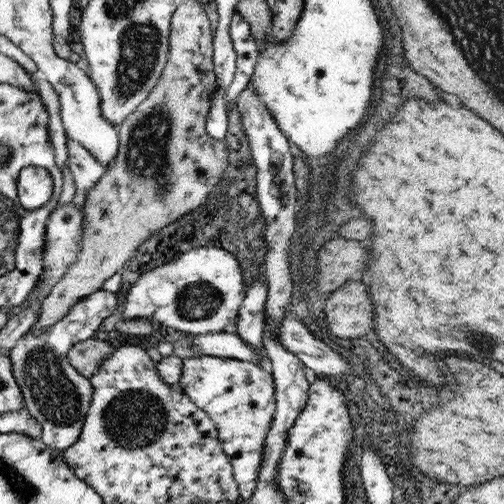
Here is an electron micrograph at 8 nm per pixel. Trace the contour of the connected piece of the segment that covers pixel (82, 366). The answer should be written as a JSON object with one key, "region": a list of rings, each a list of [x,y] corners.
{"region":[[[99,339],[83,340],[75,344],[68,352],[68,359],[73,367],[80,370],[85,377],[94,376],[99,369],[100,363],[107,359],[107,356],[114,350],[106,341]]]}

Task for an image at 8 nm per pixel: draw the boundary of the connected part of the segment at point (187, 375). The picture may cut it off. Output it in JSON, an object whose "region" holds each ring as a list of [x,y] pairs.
{"region":[[[199,354],[183,360],[181,373],[179,383],[186,394],[209,414],[218,427],[222,445],[232,460],[241,502],[250,498],[257,490],[267,435],[277,412],[272,372],[250,361]]]}

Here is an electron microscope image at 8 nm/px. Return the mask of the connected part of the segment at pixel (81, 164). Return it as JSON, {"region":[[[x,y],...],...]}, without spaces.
{"region":[[[72,139],[66,141],[69,150],[68,166],[77,188],[72,201],[77,204],[78,210],[83,210],[87,190],[101,179],[108,168],[102,166],[79,142]]]}

